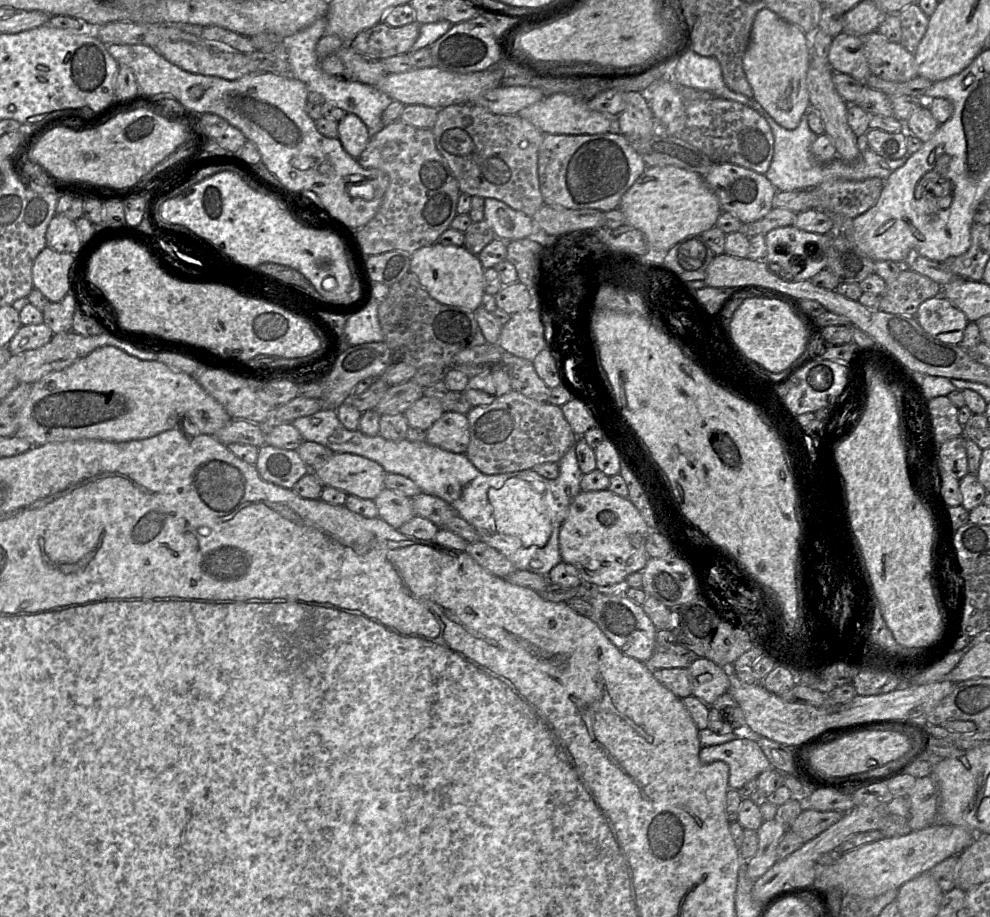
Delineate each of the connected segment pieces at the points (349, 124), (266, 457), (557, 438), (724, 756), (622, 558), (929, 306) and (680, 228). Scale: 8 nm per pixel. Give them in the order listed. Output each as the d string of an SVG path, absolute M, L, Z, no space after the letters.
M347 114L338 122L339 140L344 150L355 159L366 149L370 141L370 132L363 121L354 114Z
M268 444L259 447L255 466L263 480L286 489L292 489L310 471L296 450Z
M515 390L488 405L472 406L466 416L470 441L465 454L479 471L489 475L532 469L545 462L559 462L578 438L561 407L528 398Z
M740 733L737 738L718 745L702 747L700 761L709 764L724 761L729 766L729 788L739 790L762 772L773 769L758 742L749 734Z
M609 489L583 492L572 501L560 529L562 562L574 566L584 584L591 587L623 587L628 575L642 571L649 560L646 540L650 528L638 509Z
M942 293L923 301L915 318L928 334L950 344L960 344L969 322L966 315Z
M673 165L646 167L624 193L618 208L625 216L625 225L644 234L649 244L648 253L653 254L665 254L684 238L716 227L722 213L719 200L704 176Z

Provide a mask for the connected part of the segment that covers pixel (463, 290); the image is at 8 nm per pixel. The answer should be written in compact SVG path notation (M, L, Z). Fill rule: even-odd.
M434 243L421 247L410 257L410 272L415 274L421 286L439 303L476 310L484 295L484 268L478 256L465 247L444 246Z

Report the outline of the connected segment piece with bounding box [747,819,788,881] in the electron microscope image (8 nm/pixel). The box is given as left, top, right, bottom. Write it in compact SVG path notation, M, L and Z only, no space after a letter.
M776 819L763 821L757 830L758 850L747 861L747 874L751 880L756 881L778 861L777 847L787 830L787 826Z

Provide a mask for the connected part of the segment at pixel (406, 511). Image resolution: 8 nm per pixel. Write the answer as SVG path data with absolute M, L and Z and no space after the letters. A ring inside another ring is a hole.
M383 489L373 500L379 518L383 519L394 529L400 528L414 516L411 499L390 489Z

